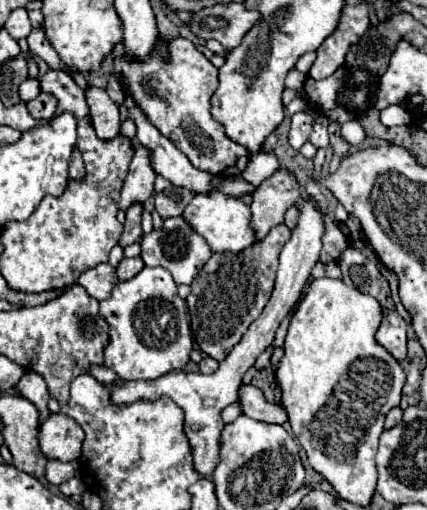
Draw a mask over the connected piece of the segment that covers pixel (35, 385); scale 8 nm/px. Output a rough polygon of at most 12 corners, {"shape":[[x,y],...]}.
{"shape":[[25,372],[17,392],[31,400],[45,422],[49,392],[37,372]]}

